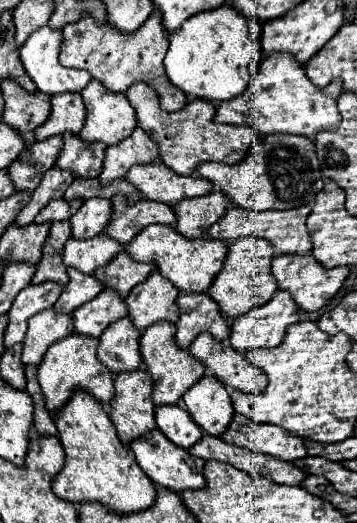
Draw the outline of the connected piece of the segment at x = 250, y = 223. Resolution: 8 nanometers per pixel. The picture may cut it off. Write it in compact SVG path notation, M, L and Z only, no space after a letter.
M302 206L298 210L266 210L266 212L256 212L256 210L244 210L244 208L230 208L216 224L210 226L208 236L214 240L224 240L224 242L234 242L236 238L242 236L258 236L266 238L272 242L276 254L308 254L312 250L312 240L306 230L306 218L310 214L308 206Z

